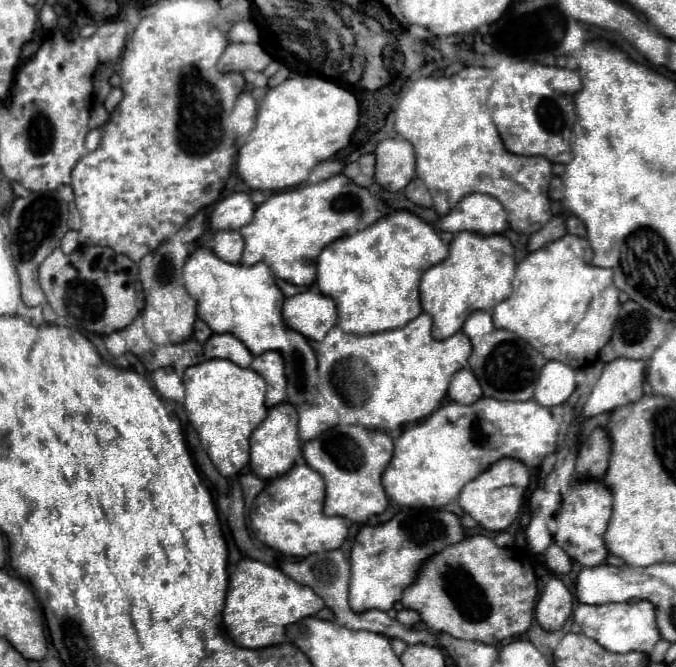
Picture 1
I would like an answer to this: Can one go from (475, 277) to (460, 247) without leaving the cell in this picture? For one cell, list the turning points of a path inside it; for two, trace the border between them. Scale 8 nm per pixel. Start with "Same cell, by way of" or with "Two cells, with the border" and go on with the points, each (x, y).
Same cell, by way of (462, 265)

